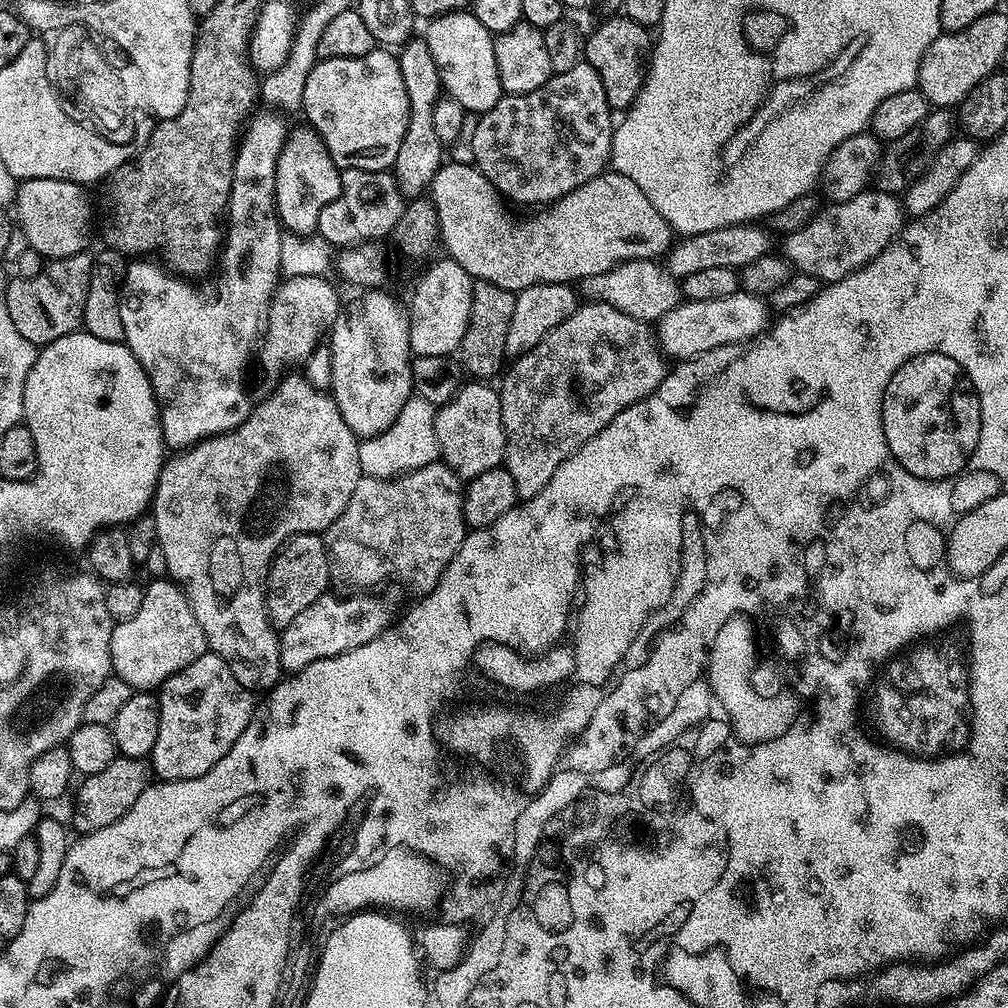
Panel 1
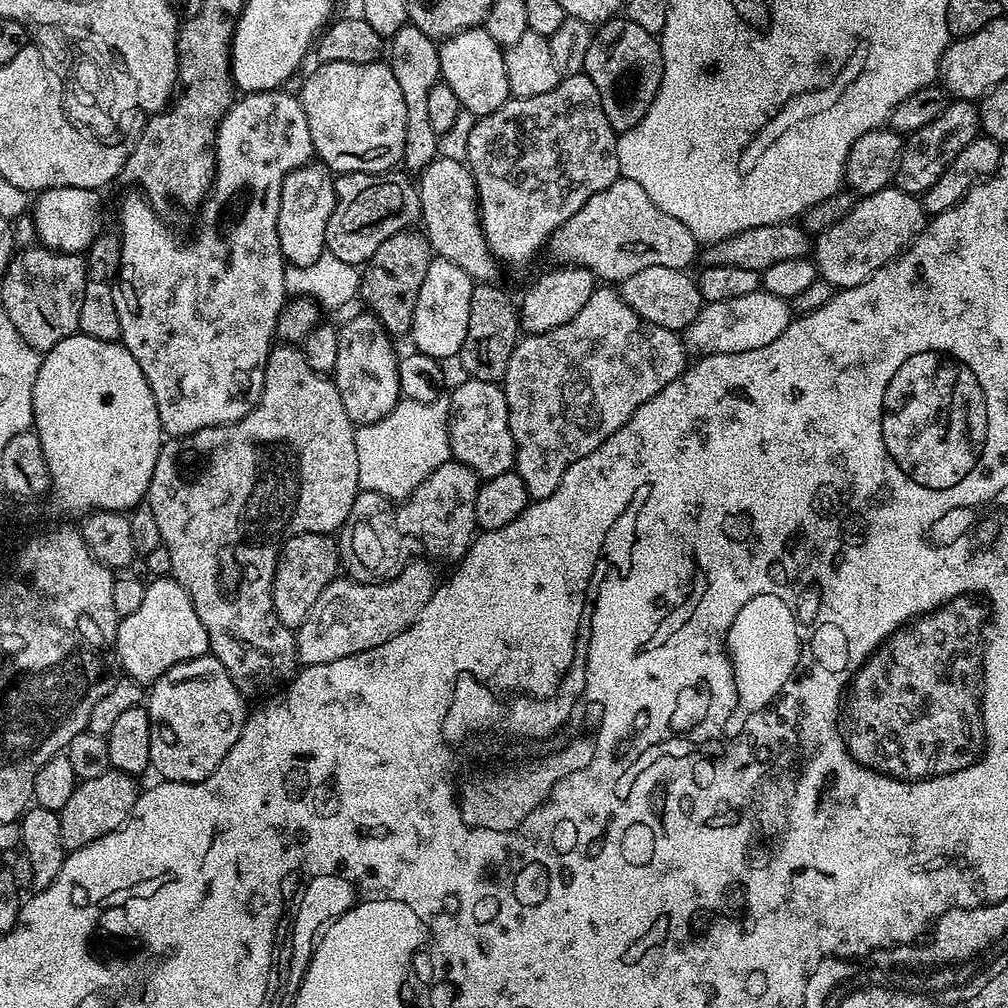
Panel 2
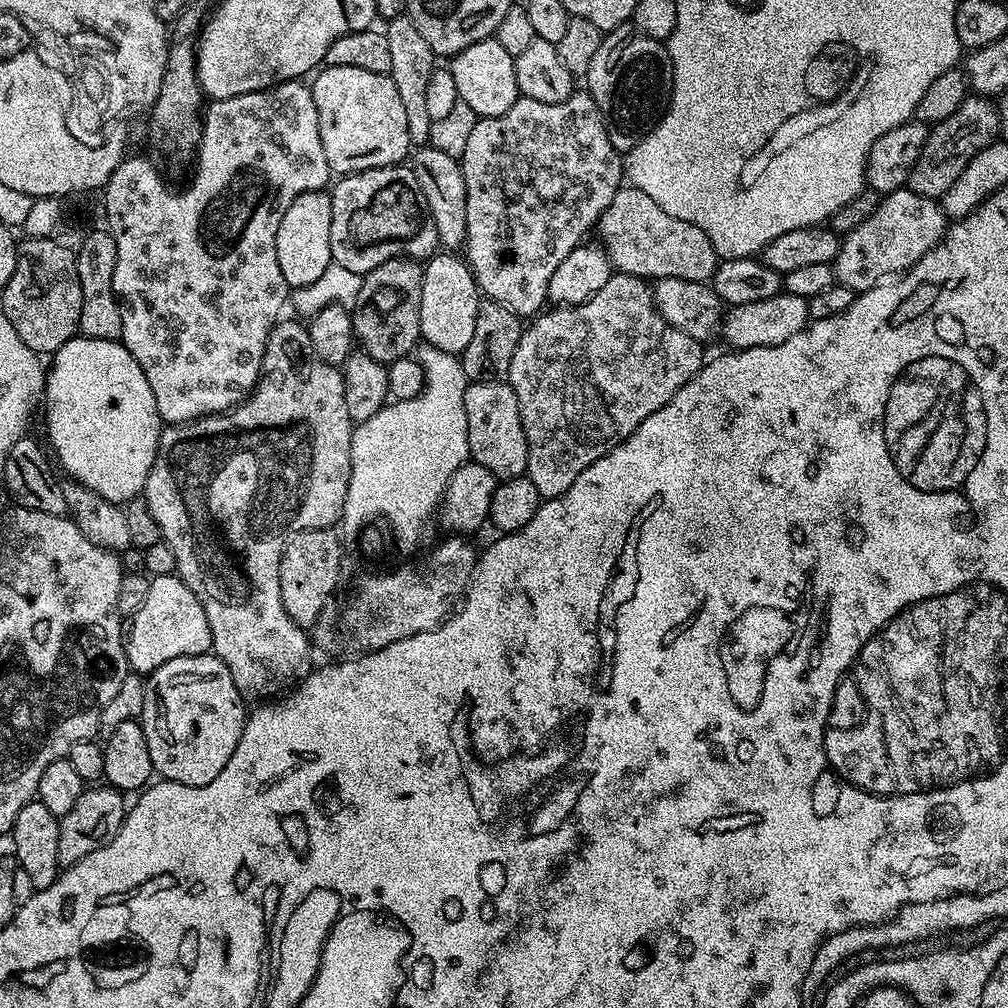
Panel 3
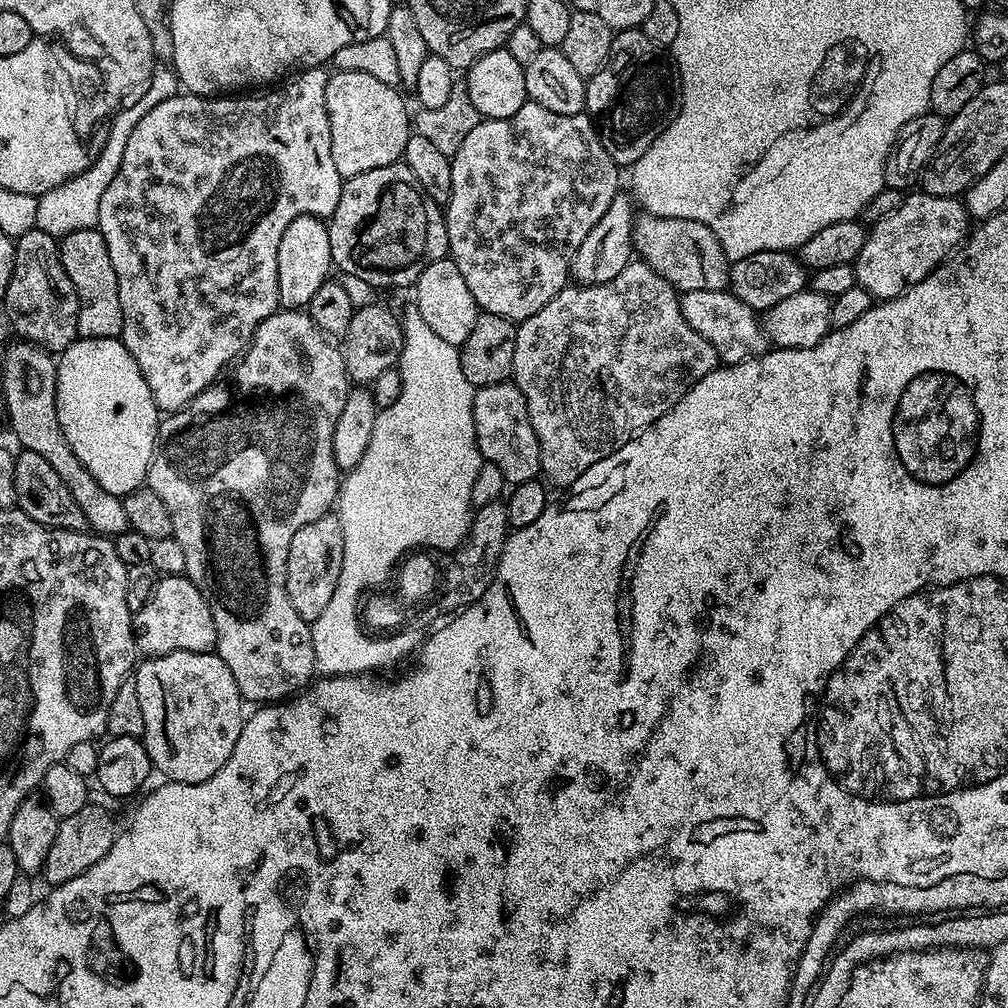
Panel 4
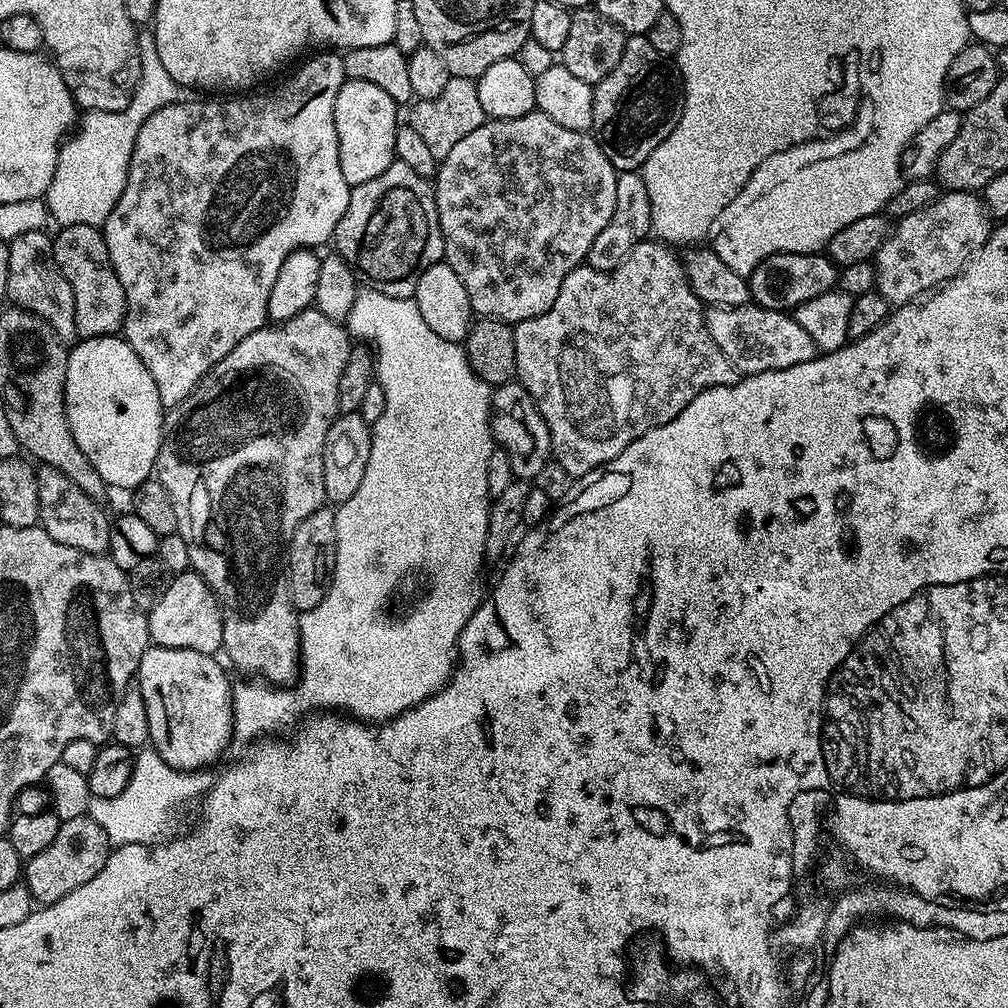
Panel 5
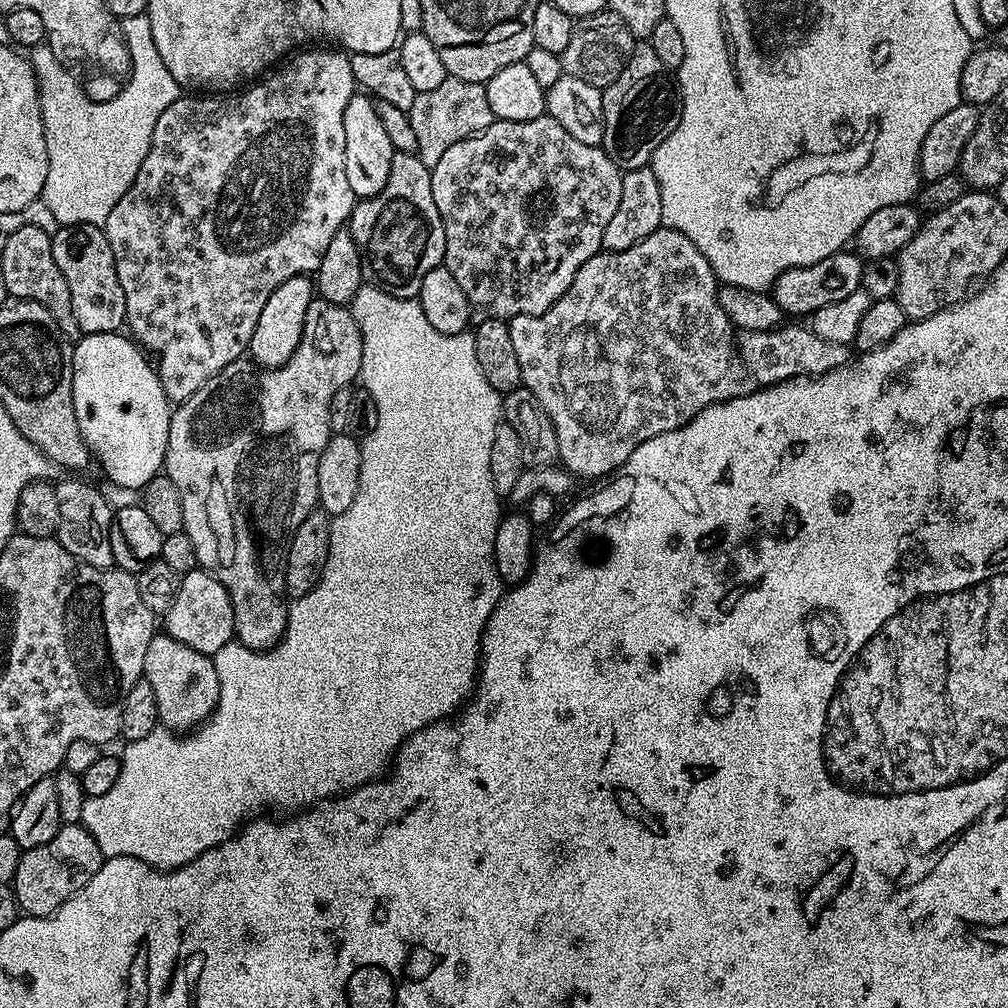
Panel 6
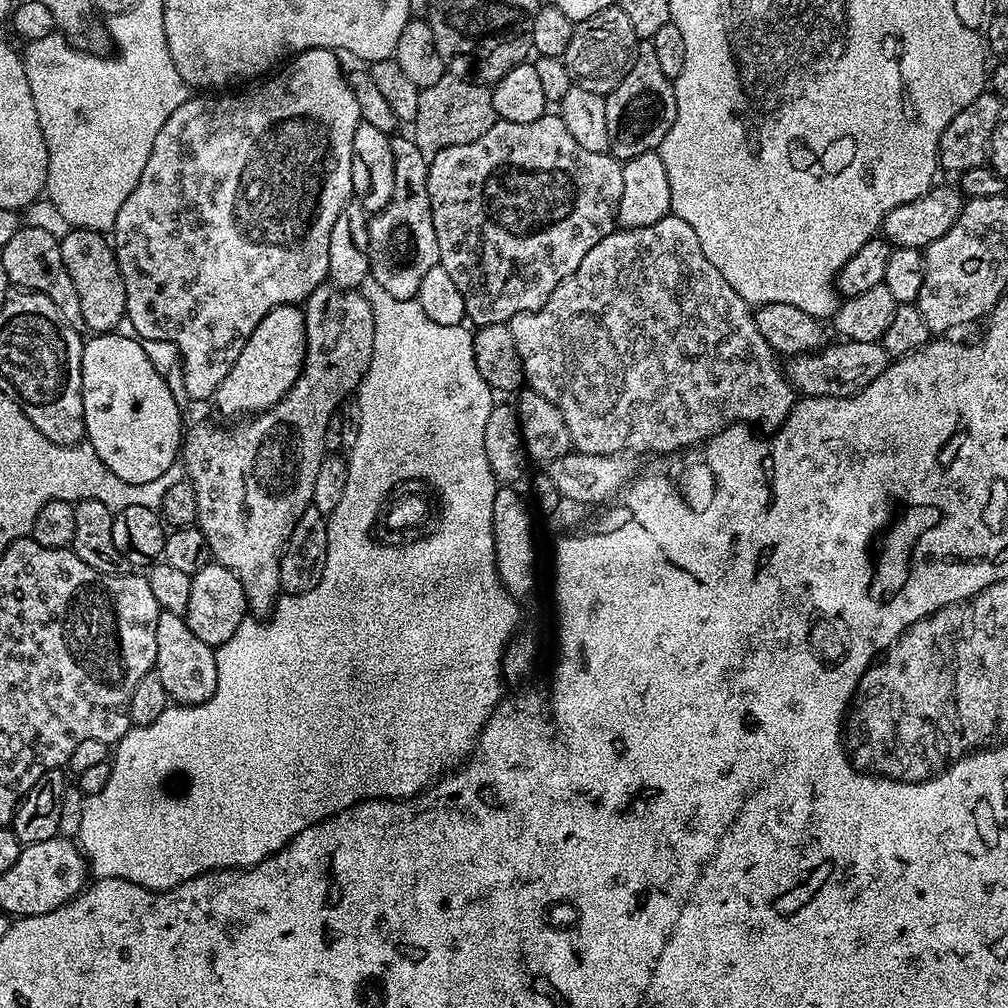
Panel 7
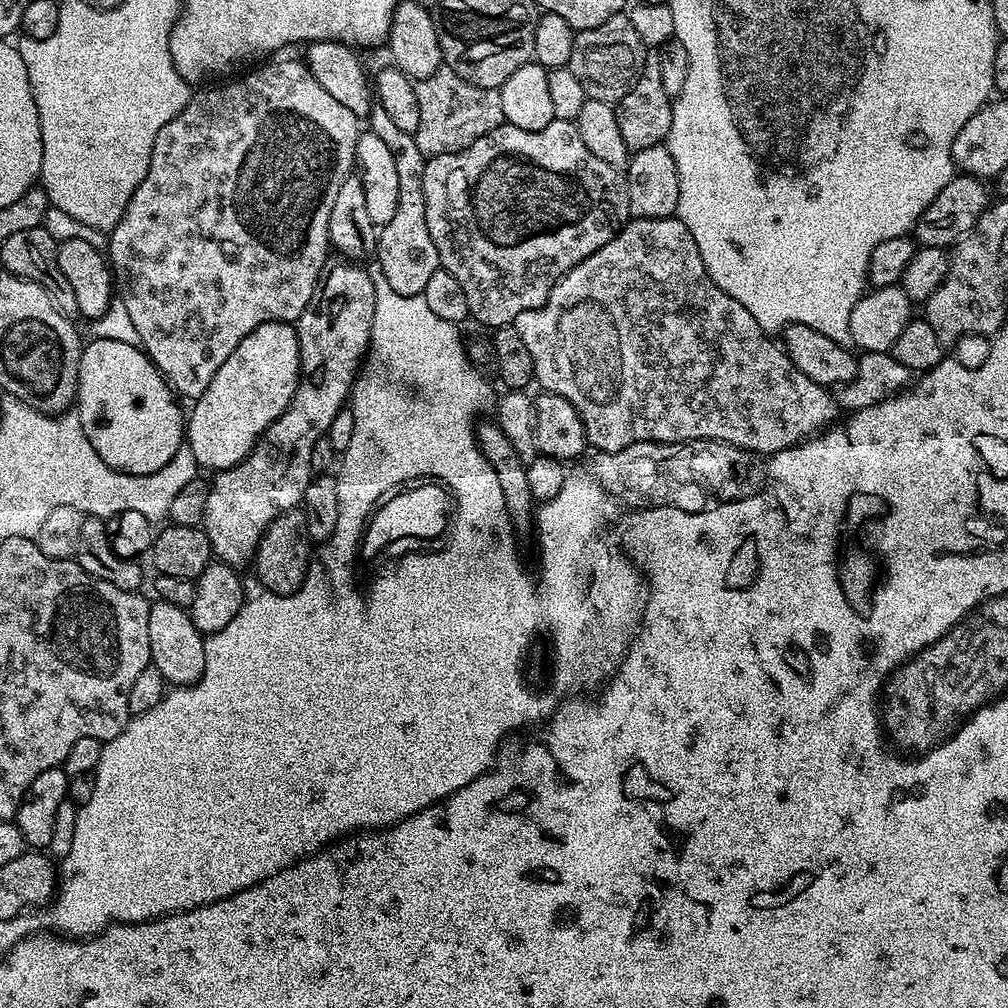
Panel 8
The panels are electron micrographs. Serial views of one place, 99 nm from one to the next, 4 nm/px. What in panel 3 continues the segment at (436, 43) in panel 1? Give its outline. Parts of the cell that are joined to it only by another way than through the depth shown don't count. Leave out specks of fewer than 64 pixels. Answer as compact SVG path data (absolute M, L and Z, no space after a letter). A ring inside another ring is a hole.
M494 38L479 40L466 46L451 57L450 67L454 82L458 85L460 103L470 106L477 118L506 114L506 110L510 110L510 106L514 106L520 96L515 59L506 54L506 50L502 50L502 46Z

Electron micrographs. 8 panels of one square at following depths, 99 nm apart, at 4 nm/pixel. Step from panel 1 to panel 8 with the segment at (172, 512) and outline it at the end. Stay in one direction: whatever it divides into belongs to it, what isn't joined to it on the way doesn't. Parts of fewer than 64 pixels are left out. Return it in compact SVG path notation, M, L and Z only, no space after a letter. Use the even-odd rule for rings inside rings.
M356 262L340 263L344 264L333 263L323 273L314 297L314 306L310 306L301 314L300 319L295 321L296 333L300 339L300 381L290 406L286 406L284 413L264 431L261 440L242 463L224 472L217 472L211 477L202 527L210 538L215 559L231 564L237 570L243 569L243 564L247 560L249 563L255 557L256 547L264 537L264 531L268 529L270 522L274 522L274 518L278 518L283 512L293 511L303 501L306 486L314 475L310 466L310 453L314 450L314 442L326 435L330 422L334 422L334 414L338 414L345 407L352 386L361 371L362 361L369 351L376 305L374 282L367 267Z

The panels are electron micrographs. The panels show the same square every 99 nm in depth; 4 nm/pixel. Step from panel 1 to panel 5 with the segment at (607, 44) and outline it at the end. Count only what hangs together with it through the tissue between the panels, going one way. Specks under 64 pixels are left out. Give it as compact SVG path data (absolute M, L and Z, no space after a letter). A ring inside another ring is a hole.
M629 35L624 41L618 66L592 89L594 122L591 131L600 149L617 173L643 169L646 158L676 129L684 109L684 86L680 73L650 46L647 35Z

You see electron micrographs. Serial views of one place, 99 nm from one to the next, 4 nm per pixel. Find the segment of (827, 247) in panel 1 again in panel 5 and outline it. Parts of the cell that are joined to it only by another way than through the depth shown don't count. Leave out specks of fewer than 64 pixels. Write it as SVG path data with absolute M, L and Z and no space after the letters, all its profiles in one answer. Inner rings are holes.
M945 191L930 206L906 214L906 218L889 231L886 242L882 242L874 257L875 291L880 292L890 306L913 303L954 279L972 253L987 242L992 230L988 210L977 193Z

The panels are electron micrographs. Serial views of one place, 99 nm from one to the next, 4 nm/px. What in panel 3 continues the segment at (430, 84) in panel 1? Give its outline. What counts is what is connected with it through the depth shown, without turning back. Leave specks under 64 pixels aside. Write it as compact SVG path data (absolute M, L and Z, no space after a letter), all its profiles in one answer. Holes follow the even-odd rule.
M406 14L393 17L387 24L389 26L384 33L390 44L391 60L391 70L388 75L398 87L402 106L405 107L409 141L413 145L424 146L428 144L428 135L433 121L427 113L426 89L430 74L436 67L436 55L427 45L426 38L418 33L416 23Z

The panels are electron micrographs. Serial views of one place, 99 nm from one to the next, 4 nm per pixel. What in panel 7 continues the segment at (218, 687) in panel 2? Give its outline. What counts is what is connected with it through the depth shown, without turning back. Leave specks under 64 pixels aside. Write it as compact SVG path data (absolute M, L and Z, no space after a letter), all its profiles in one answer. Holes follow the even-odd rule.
M161 611L156 623L154 642L154 674L159 678L169 701L182 705L201 704L209 700L216 689L216 653L213 645L194 638L183 616L166 611Z

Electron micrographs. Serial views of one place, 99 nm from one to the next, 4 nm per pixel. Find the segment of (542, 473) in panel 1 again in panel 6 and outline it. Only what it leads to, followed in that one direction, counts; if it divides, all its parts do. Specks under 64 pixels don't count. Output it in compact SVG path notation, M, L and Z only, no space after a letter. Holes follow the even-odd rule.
M659 227L651 232L642 242L630 246L630 250L610 252L601 250L578 270L574 282L540 316L513 316L507 321L510 330L510 339L514 342L514 354L518 354L518 366L520 367L520 382L523 387L534 394L534 398L542 406L544 413L550 418L554 426L554 434L558 438L558 460L563 467L572 473L573 477L580 476L604 476L615 473L650 438L658 438L658 434L666 434L670 430L678 430L686 422L693 420L698 413L706 410L706 406L717 404L730 398L747 396L753 391L754 381L748 372L748 367L740 361L738 344L734 339L734 326L720 305L720 293L718 281L710 262L702 258L702 250L686 238L676 228Z

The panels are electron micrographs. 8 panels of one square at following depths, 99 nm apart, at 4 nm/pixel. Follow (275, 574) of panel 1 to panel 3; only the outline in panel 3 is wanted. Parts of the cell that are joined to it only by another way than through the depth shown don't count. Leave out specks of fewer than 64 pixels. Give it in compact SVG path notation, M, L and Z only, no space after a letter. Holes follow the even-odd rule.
M315 528L305 532L294 532L289 535L288 542L284 546L282 562L278 570L278 586L282 590L282 606L286 606L286 614L300 628L311 629L316 623L318 614L322 614L322 606L333 599L336 583L340 580L340 540L335 536L332 528Z

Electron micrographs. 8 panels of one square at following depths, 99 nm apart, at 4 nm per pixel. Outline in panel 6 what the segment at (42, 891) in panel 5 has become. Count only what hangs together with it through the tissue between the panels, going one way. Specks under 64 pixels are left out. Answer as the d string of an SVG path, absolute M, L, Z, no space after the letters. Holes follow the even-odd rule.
M83 823L64 824L46 846L27 849L21 855L14 881L19 911L29 916L53 915L74 893L82 890L94 874L98 874L105 859L98 842L84 829Z

